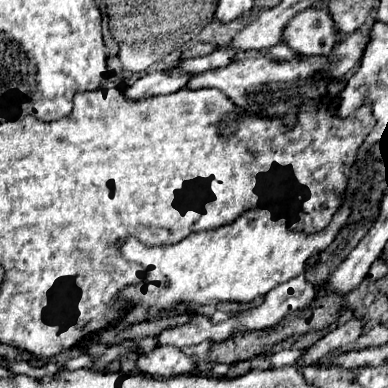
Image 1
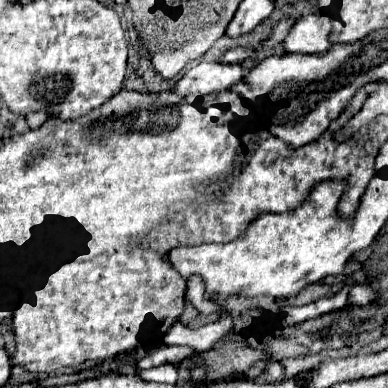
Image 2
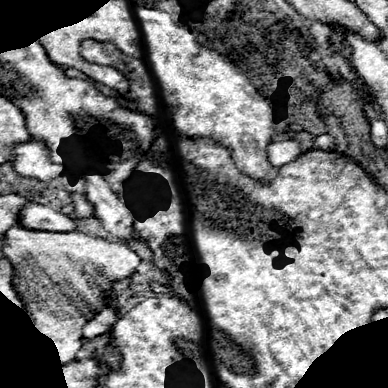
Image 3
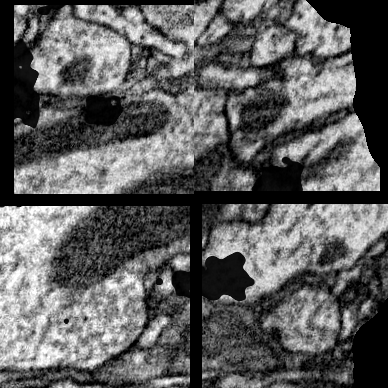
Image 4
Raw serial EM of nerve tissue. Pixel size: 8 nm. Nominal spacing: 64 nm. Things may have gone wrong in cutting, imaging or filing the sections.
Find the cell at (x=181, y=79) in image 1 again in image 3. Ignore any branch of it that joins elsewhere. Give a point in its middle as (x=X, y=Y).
(x=116, y=218)

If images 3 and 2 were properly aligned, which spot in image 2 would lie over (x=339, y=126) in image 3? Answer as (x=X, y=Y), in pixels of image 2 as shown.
(x=194, y=342)

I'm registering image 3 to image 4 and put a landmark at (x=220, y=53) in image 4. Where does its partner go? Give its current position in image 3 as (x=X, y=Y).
(x=77, y=206)

